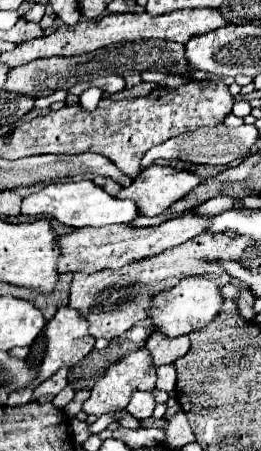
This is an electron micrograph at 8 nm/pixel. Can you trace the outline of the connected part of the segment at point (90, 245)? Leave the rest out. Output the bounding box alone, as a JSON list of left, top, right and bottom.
[58,209,208,273]

